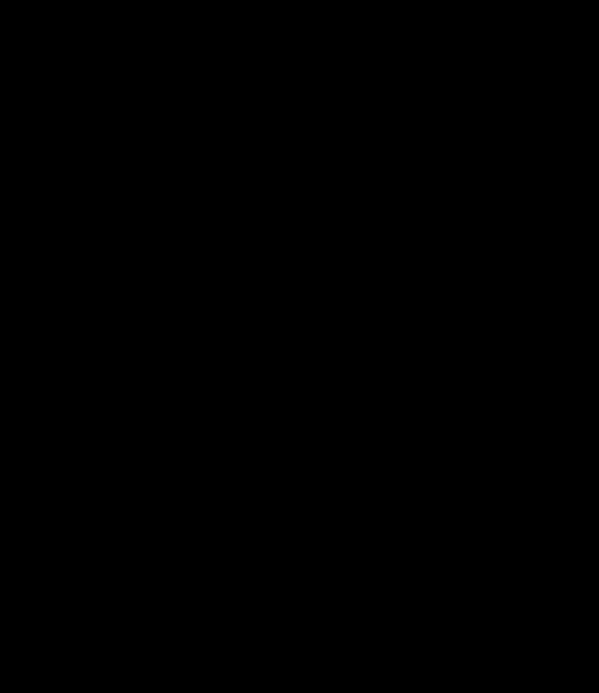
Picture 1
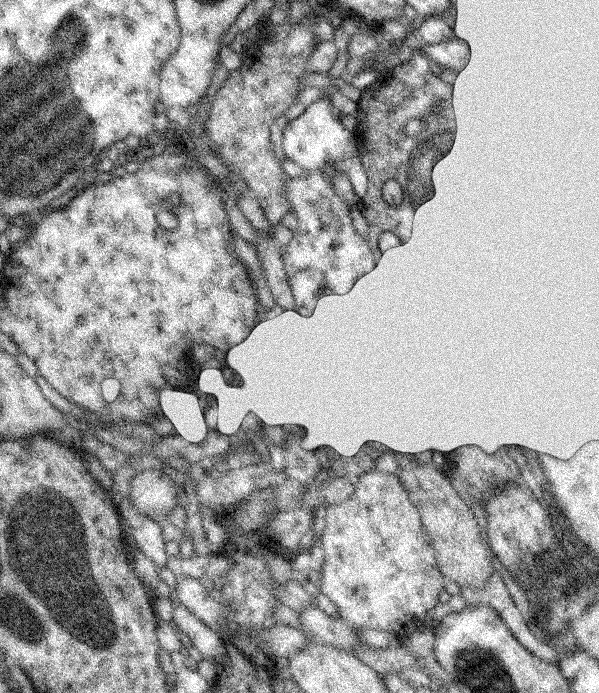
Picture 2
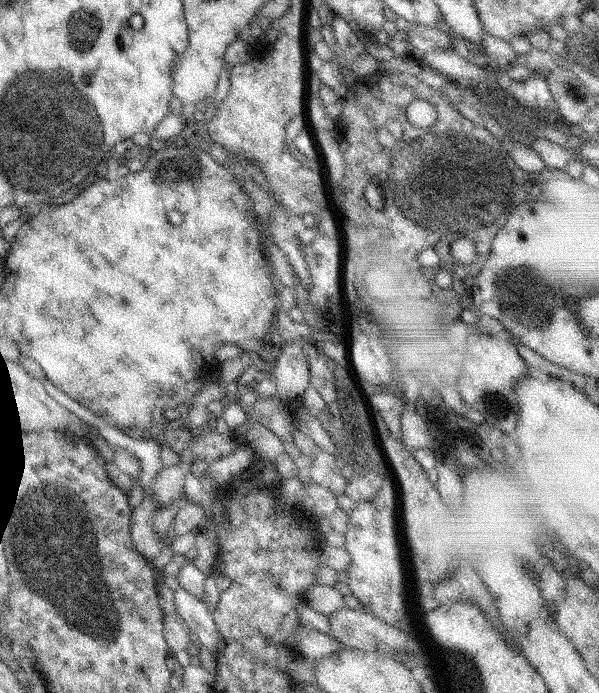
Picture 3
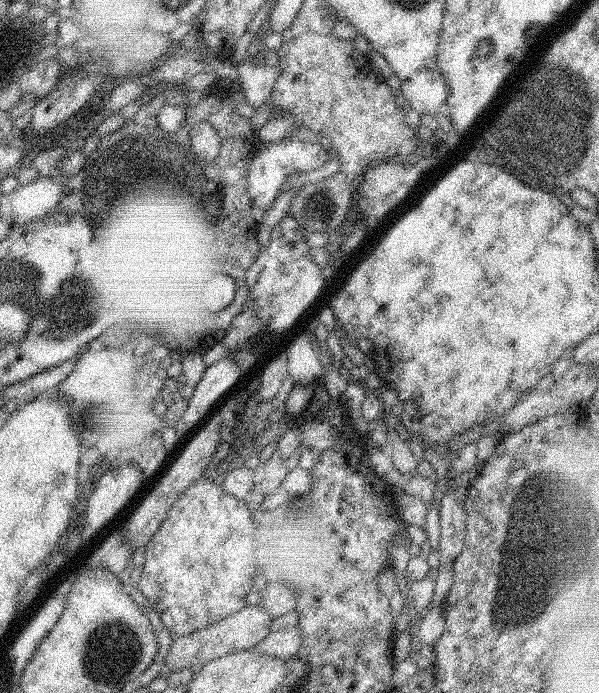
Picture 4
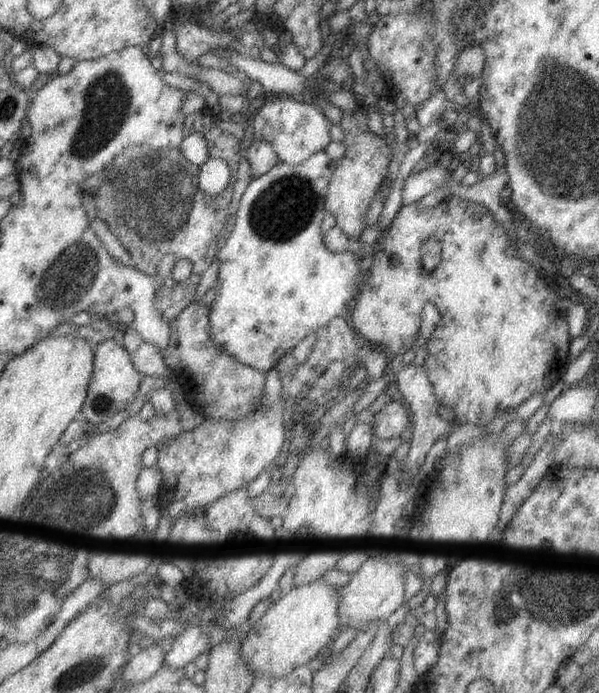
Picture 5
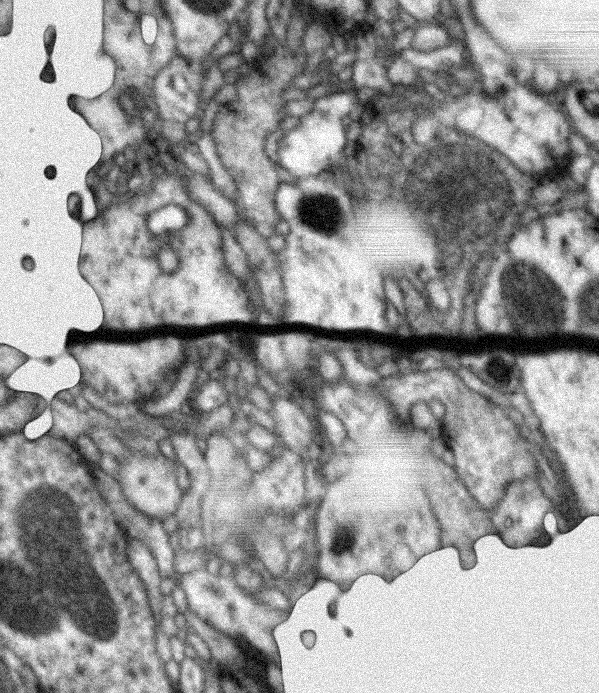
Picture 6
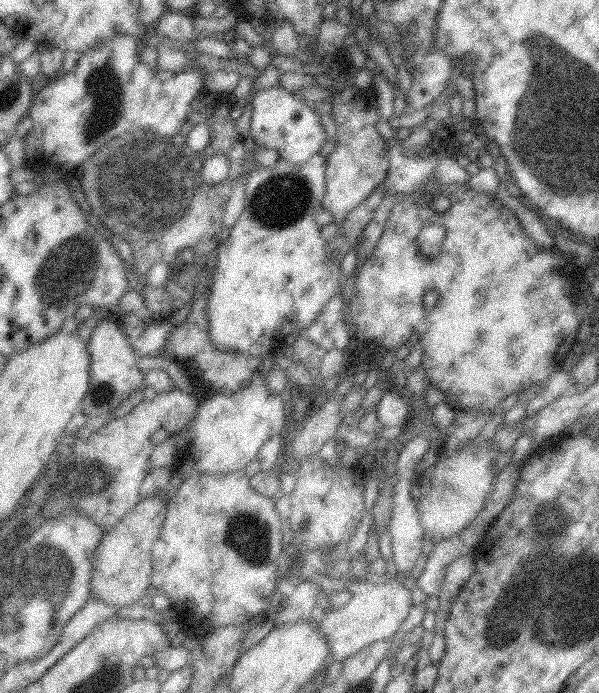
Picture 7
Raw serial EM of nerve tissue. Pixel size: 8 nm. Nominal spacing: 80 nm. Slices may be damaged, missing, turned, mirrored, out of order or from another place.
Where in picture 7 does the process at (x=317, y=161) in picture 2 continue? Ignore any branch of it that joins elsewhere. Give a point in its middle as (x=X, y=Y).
(x=281, y=122)

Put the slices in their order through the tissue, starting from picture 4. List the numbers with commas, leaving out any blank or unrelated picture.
4, 3, 2, 6, 7, 5

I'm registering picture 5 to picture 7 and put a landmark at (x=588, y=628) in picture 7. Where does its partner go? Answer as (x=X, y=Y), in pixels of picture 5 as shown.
(x=591, y=600)

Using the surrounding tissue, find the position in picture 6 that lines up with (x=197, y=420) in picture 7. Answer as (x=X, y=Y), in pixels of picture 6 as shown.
(x=402, y=394)

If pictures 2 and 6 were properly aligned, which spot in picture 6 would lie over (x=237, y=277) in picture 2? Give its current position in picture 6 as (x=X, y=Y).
(x=237, y=291)

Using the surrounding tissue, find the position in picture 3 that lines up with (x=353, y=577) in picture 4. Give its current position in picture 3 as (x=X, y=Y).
(x=249, y=582)

